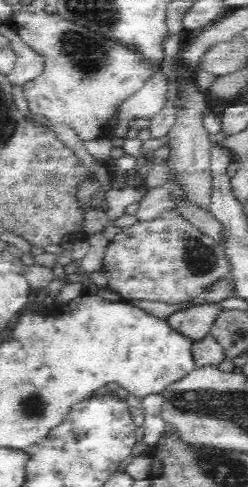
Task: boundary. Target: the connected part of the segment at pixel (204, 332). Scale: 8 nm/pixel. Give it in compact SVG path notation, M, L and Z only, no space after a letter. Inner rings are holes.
M215 303L187 306L185 309L172 313L166 322L179 335L195 343L208 335L211 322L216 319L219 312L220 309Z

